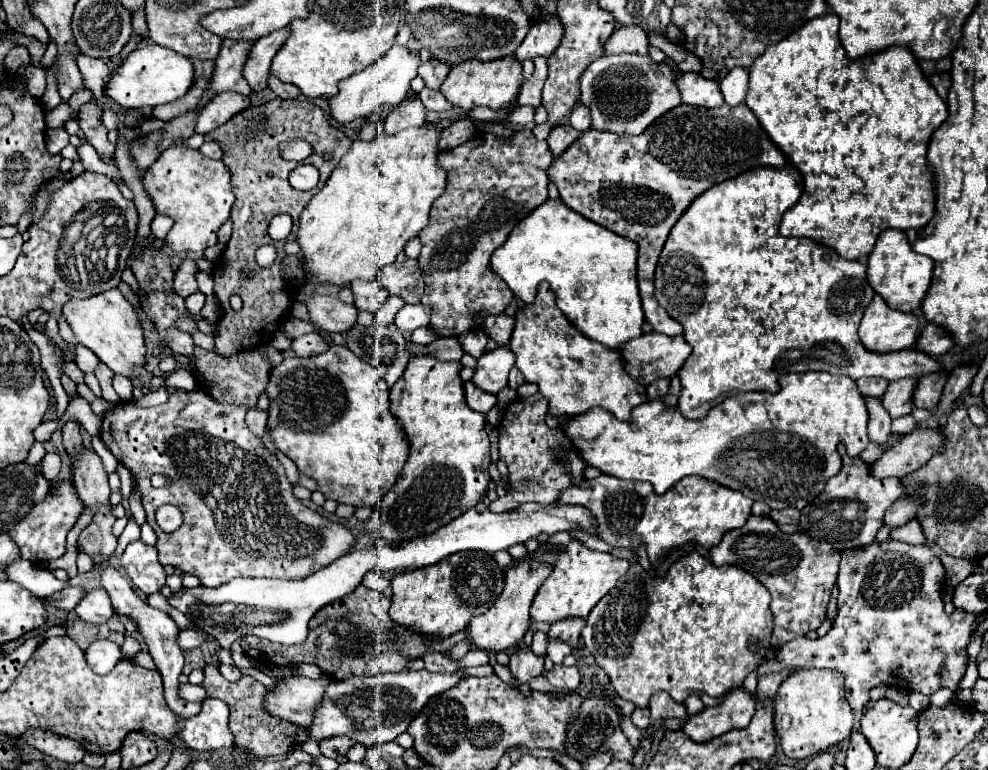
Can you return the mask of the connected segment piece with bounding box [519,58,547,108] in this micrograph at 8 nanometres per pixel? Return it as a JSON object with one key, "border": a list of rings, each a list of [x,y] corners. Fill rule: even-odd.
{"border":[[[535,58],[535,72],[531,76],[531,80],[523,86],[521,94],[519,94],[519,104],[521,106],[541,106],[541,90],[547,78],[547,60],[545,58]]]}

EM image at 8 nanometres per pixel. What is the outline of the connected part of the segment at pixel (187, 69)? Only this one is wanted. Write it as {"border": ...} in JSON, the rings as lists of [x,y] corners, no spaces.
{"border":[[[145,44],[129,54],[127,62],[119,68],[119,74],[105,84],[105,94],[115,98],[121,108],[141,108],[141,106],[159,106],[169,104],[187,94],[195,82],[195,68],[191,60],[171,48],[159,44]]]}

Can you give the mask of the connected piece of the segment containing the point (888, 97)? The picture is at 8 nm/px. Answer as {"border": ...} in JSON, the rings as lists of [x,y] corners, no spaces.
{"border":[[[827,12],[819,18],[813,18],[807,22],[803,28],[799,28],[795,34],[785,38],[779,44],[773,44],[765,50],[763,56],[755,58],[753,66],[749,68],[749,92],[745,98],[745,104],[753,110],[753,114],[759,118],[761,126],[767,130],[771,140],[783,150],[787,158],[791,158],[791,164],[801,172],[805,192],[799,198],[799,202],[783,216],[781,220],[781,234],[783,236],[801,236],[801,238],[813,238],[819,244],[835,248],[843,258],[847,260],[861,260],[861,256],[867,256],[875,242],[877,236],[887,230],[887,228],[897,228],[897,230],[909,230],[909,228],[923,228],[935,214],[935,174],[933,168],[929,166],[927,160],[927,146],[931,134],[941,126],[941,122],[949,116],[947,104],[939,98],[935,88],[929,84],[929,80],[923,76],[919,62],[907,46],[891,46],[887,50],[869,54],[861,60],[863,66],[851,66],[851,58],[847,58],[841,40],[839,40],[839,16],[835,12]]]}

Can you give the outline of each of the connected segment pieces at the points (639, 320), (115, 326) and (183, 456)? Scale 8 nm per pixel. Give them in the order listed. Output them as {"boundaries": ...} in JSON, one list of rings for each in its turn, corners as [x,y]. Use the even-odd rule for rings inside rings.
{"boundaries":[[[[547,200],[539,210],[533,210],[519,226],[511,232],[511,238],[495,250],[491,264],[493,270],[507,282],[507,286],[513,290],[517,298],[523,302],[533,302],[535,288],[541,280],[547,280],[551,284],[551,290],[557,298],[557,308],[565,314],[565,318],[587,338],[611,348],[621,350],[625,342],[631,338],[637,338],[643,334],[645,314],[641,308],[639,288],[637,288],[637,244],[633,240],[627,240],[623,236],[617,236],[615,232],[589,222],[581,214],[575,214],[571,208],[567,208],[561,200]]],[[[117,288],[89,298],[69,300],[63,306],[63,318],[69,322],[77,342],[95,352],[95,356],[115,374],[127,374],[127,378],[131,378],[131,368],[145,364],[143,330],[139,326],[133,306],[123,298]]],[[[173,390],[169,394],[169,400],[165,402],[165,406],[151,406],[151,408],[139,408],[135,406],[133,402],[117,402],[111,406],[109,412],[105,412],[103,416],[103,426],[101,426],[101,440],[105,442],[105,446],[111,450],[111,454],[131,470],[133,474],[133,482],[135,482],[135,490],[139,490],[141,494],[141,502],[143,502],[143,508],[147,512],[147,522],[151,524],[151,528],[155,530],[157,534],[157,550],[159,550],[159,562],[161,564],[171,564],[175,568],[181,568],[183,572],[189,572],[193,576],[197,576],[201,580],[203,586],[207,588],[217,588],[225,582],[231,582],[233,578],[305,578],[307,574],[313,574],[315,570],[321,570],[323,566],[331,564],[333,560],[337,560],[339,556],[343,556],[349,548],[355,546],[357,542],[357,536],[343,524],[339,522],[331,522],[329,518],[309,510],[303,502],[299,502],[295,496],[293,496],[293,484],[287,480],[287,474],[285,474],[285,468],[283,464],[267,450],[263,438],[255,436],[247,422],[245,422],[245,414],[247,414],[247,406],[245,404],[223,404],[223,402],[217,402],[213,400],[209,394],[203,394],[201,390],[191,390],[191,392],[185,392],[185,390]],[[153,474],[167,474],[171,478],[171,486],[167,488],[153,488],[151,486],[151,476]],[[161,504],[175,504],[181,512],[183,512],[183,524],[179,530],[167,534],[163,532],[157,522],[155,522],[155,510],[161,506]]]]}

